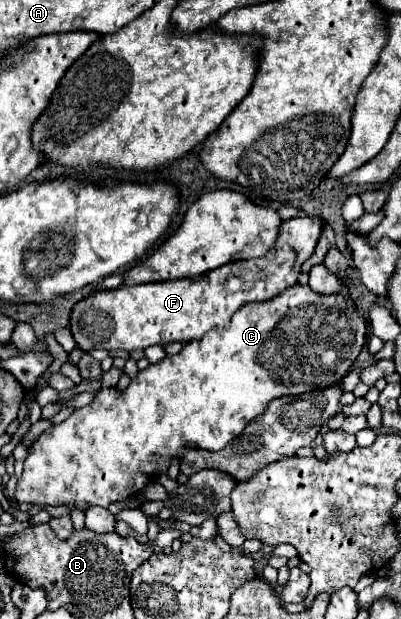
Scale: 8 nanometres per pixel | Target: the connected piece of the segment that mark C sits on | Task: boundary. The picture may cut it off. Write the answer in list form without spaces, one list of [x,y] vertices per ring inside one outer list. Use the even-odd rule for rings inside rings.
[[[296,284],[272,300],[246,304],[234,312],[228,328],[212,330],[202,340],[184,344],[178,354],[140,370],[126,390],[118,386],[102,388],[92,404],[76,408],[70,418],[42,432],[30,446],[24,474],[18,480],[16,500],[38,506],[90,502],[92,506],[108,508],[112,502],[132,498],[154,478],[168,472],[174,460],[180,462],[180,452],[188,444],[212,450],[224,448],[252,418],[262,414],[270,400],[340,382],[352,368],[364,342],[364,320],[340,294],[322,296],[312,292],[310,286]]]

